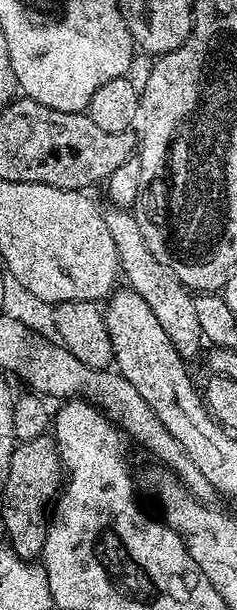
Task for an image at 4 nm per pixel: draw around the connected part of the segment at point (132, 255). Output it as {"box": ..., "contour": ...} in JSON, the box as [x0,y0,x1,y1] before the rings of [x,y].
{"box":[105,209,204,361],"contour":[[[114,209],[118,211],[105,212],[108,233],[112,233],[112,241],[116,241],[116,253],[118,254],[118,266],[124,279],[127,279],[129,290],[140,293],[144,301],[148,301],[148,309],[156,313],[164,333],[168,333],[168,341],[176,345],[176,353],[187,361],[201,356],[204,351],[204,340],[200,329],[200,320],[196,318],[196,305],[194,295],[182,282],[174,276],[172,269],[156,257],[152,257],[152,249],[148,249],[148,241],[144,241],[144,233],[140,231],[140,225],[134,220],[133,214],[126,209]]]}

